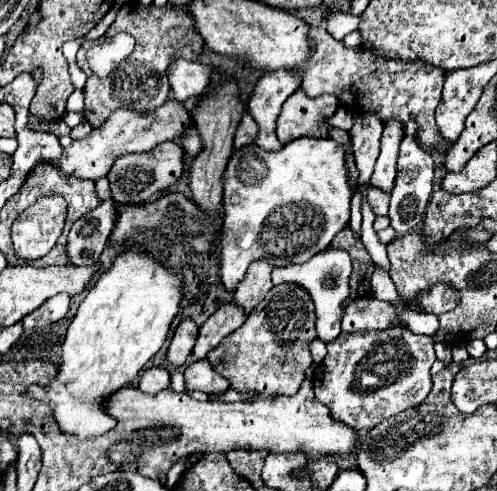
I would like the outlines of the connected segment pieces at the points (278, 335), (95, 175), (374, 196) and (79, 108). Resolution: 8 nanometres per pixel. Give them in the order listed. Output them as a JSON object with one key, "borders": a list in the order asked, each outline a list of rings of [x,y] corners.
{"borders":[[[[296,284],[274,286],[256,310],[250,312],[246,322],[226,336],[212,352],[208,352],[206,360],[238,392],[256,390],[260,396],[292,396],[298,392],[302,380],[306,378],[304,372],[312,364],[308,344],[316,338],[314,320],[314,304],[304,288]]],[[[170,98],[164,106],[160,106],[158,110],[154,110],[152,114],[148,114],[144,118],[132,110],[116,110],[110,114],[110,118],[100,128],[92,130],[88,136],[84,136],[80,140],[72,140],[70,148],[64,148],[62,156],[48,164],[58,168],[60,174],[64,174],[64,176],[76,176],[80,180],[98,180],[110,172],[110,168],[118,156],[132,154],[132,152],[138,152],[138,154],[148,152],[164,140],[180,142],[178,138],[188,130],[188,126],[190,126],[190,116],[188,116],[184,104],[176,102],[174,98]]],[[[370,186],[368,188],[368,202],[374,210],[376,216],[388,216],[388,202],[390,202],[390,194],[382,192],[380,188]]],[[[74,90],[72,96],[68,98],[68,110],[82,114],[84,112],[84,92],[82,90]]]]}

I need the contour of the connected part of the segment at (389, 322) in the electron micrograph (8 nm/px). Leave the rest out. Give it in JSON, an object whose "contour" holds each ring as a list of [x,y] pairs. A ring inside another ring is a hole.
{"contour":[[[356,298],[346,306],[342,316],[342,332],[366,332],[382,330],[388,326],[404,326],[390,302],[380,302],[376,298]]]}

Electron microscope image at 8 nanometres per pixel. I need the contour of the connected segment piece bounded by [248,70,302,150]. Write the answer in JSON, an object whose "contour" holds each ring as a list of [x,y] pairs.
{"contour":[[[276,70],[266,72],[254,88],[254,94],[248,102],[248,112],[258,122],[260,132],[256,144],[264,150],[280,150],[282,144],[276,138],[276,118],[280,114],[286,98],[300,88],[302,72]]]}

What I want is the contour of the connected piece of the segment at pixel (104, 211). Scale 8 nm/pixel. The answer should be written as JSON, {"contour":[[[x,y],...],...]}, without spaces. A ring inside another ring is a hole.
{"contour":[[[112,198],[102,200],[86,216],[78,218],[68,238],[68,258],[76,266],[92,266],[98,262],[108,236],[112,234],[118,218],[116,202]]]}

